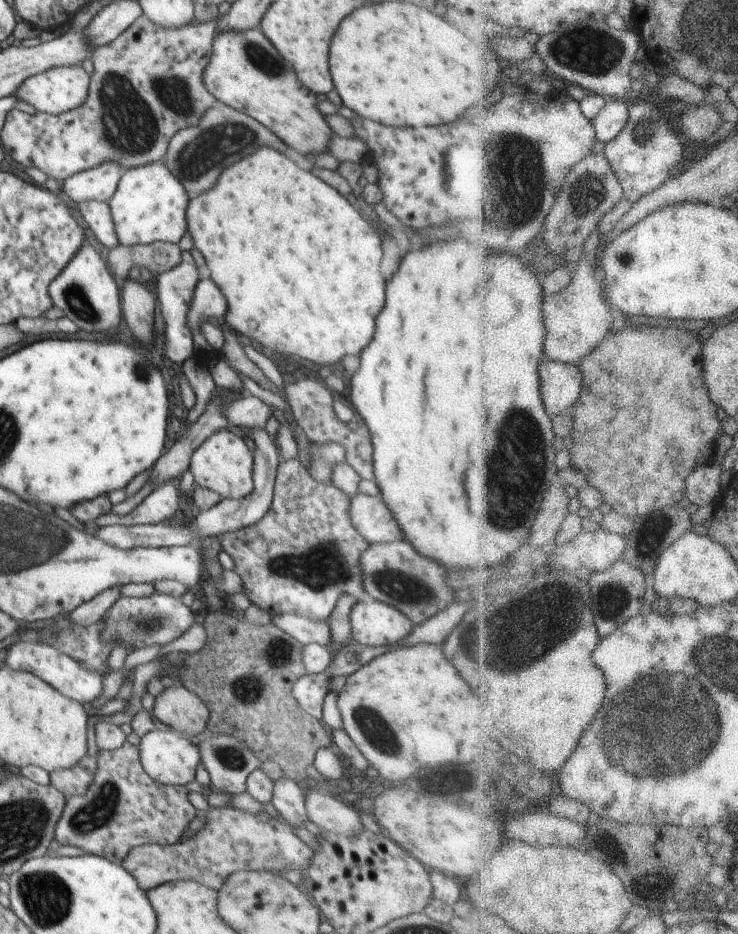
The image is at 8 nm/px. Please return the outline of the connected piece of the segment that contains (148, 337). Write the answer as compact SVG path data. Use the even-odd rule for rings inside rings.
M126 278L122 288L121 312L126 324L144 345L150 344L154 338L154 312L156 298L150 288L142 282Z

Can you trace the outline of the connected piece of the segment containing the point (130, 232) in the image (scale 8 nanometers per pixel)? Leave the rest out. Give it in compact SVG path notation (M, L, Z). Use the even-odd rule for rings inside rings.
M162 161L128 169L108 202L119 245L134 248L157 241L178 245L187 232L186 210L190 200L182 182Z

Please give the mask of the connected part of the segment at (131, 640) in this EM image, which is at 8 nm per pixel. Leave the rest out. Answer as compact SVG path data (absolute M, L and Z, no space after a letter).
M152 594L148 598L128 598L121 596L106 612L100 639L104 643L117 643L127 649L143 649L147 646L165 646L176 640L195 624L191 608L186 607L180 599L164 594Z

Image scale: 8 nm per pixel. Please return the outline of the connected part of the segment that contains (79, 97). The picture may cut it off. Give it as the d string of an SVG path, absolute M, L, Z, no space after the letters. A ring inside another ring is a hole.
M81 65L53 67L29 77L14 95L17 96L18 104L22 108L58 115L76 109L86 102L90 80L91 77Z

